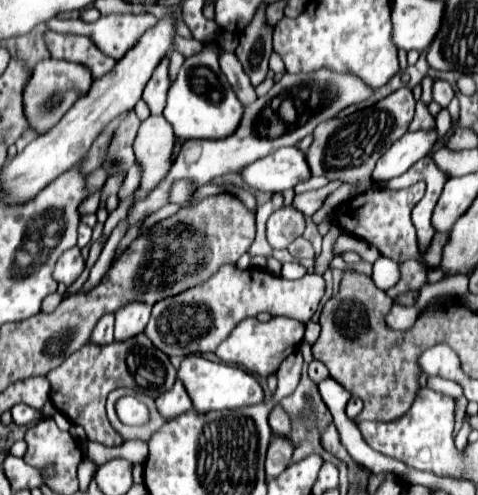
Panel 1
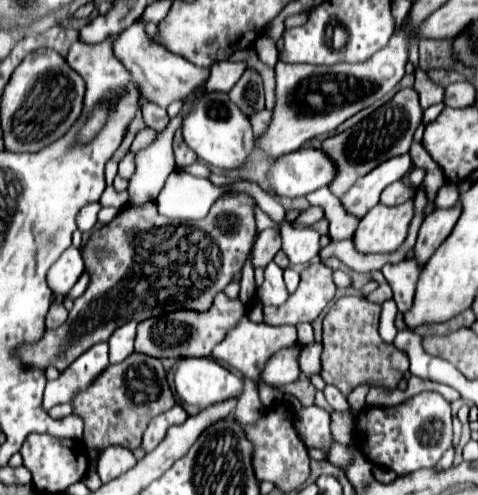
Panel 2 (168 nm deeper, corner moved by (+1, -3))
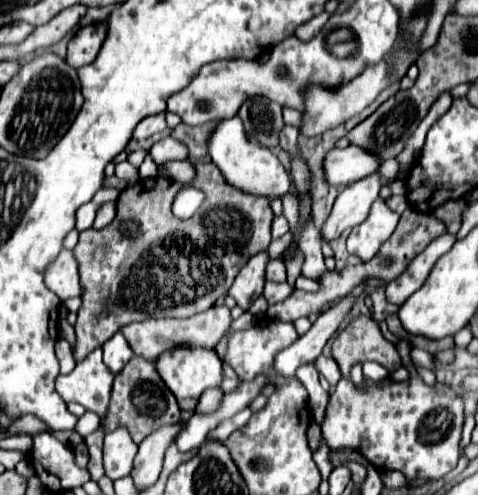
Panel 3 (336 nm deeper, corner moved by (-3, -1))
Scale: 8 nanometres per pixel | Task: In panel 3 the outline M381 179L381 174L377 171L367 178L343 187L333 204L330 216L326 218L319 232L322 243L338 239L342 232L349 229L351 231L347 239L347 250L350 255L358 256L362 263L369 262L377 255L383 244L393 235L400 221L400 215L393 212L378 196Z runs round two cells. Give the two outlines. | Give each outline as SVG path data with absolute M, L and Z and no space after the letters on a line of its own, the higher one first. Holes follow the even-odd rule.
M377 171L343 187L319 232L322 243L338 239L342 232L351 230L368 217L370 206L379 198L381 179Z
M378 198L370 206L368 217L351 229L347 239L348 253L358 256L362 263L369 262L393 235L399 221L400 215Z

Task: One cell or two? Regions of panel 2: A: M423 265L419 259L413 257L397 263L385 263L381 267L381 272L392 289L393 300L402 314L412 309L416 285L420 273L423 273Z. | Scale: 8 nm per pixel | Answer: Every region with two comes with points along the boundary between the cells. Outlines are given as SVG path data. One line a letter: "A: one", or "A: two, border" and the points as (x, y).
A: one

